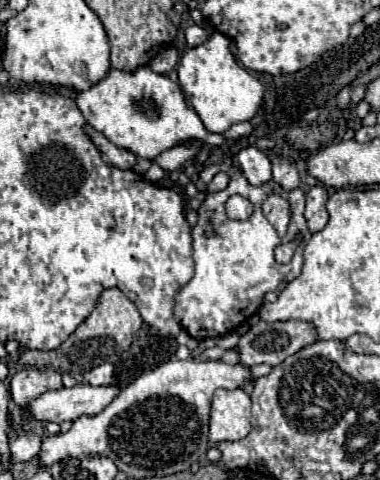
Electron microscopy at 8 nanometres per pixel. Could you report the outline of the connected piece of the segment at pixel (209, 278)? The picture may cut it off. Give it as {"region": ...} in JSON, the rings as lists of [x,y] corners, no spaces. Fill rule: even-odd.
{"region":[[[210,164],[210,166],[206,166],[202,172],[200,172],[200,176],[198,176],[198,182],[196,182],[196,188],[198,190],[202,190],[202,192],[206,192],[206,200],[202,202],[202,206],[200,206],[200,210],[198,210],[198,222],[196,222],[196,226],[192,228],[192,248],[194,248],[194,278],[188,282],[188,284],[184,284],[180,290],[178,290],[178,294],[176,294],[176,298],[174,298],[174,318],[178,320],[178,324],[192,336],[192,338],[196,338],[196,340],[204,340],[204,338],[208,338],[208,336],[224,336],[226,332],[232,332],[236,326],[240,326],[244,320],[248,320],[256,310],[258,310],[258,306],[262,304],[262,300],[264,300],[264,294],[266,292],[274,292],[280,284],[282,284],[282,280],[284,282],[290,282],[290,280],[294,280],[298,274],[300,274],[300,270],[302,270],[302,252],[304,252],[304,246],[306,246],[306,240],[310,238],[310,232],[308,232],[308,228],[306,228],[306,220],[304,220],[304,216],[302,216],[302,212],[304,212],[304,192],[300,190],[300,188],[296,188],[296,190],[282,190],[282,186],[278,186],[276,188],[276,182],[274,180],[270,180],[270,182],[266,182],[266,184],[262,184],[262,186],[250,186],[250,182],[246,182],[246,178],[242,178],[242,174],[238,174],[238,170],[234,168],[234,166],[230,166],[230,164]],[[220,170],[224,170],[224,172],[228,172],[230,174],[230,184],[228,184],[228,188],[226,190],[222,190],[222,192],[214,192],[214,194],[208,194],[206,192],[206,188],[208,188],[208,184],[210,184],[210,180],[220,172]],[[272,190],[276,190],[280,196],[284,196],[288,202],[290,202],[290,206],[292,206],[292,220],[290,220],[290,226],[288,226],[288,232],[284,234],[284,236],[278,236],[278,232],[274,230],[274,226],[266,220],[266,216],[262,214],[262,208],[260,208],[260,204],[262,204],[262,200],[264,200],[264,196],[268,194],[268,192],[272,192]],[[234,194],[240,194],[240,196],[244,196],[244,198],[248,198],[252,204],[254,204],[254,212],[252,212],[252,216],[248,218],[248,220],[230,220],[228,216],[226,216],[226,210],[224,210],[224,206],[226,206],[226,200],[230,198],[230,196],[234,196]],[[210,220],[214,220],[214,222],[222,222],[222,234],[216,234],[216,236],[206,236],[204,232],[206,232],[206,228],[210,226]],[[296,236],[300,236],[300,244],[298,244],[298,248],[296,248],[296,252],[294,252],[294,258],[288,262],[288,264],[276,264],[276,260],[274,260],[274,248],[278,246],[278,244],[286,244],[286,242],[292,242]]]}

